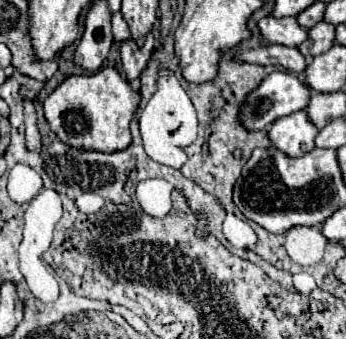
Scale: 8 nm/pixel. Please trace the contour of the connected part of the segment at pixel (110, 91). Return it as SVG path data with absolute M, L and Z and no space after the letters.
M101 67L89 77L69 75L45 101L49 129L67 145L85 151L121 151L131 143L129 123L141 101L141 93L115 69Z

